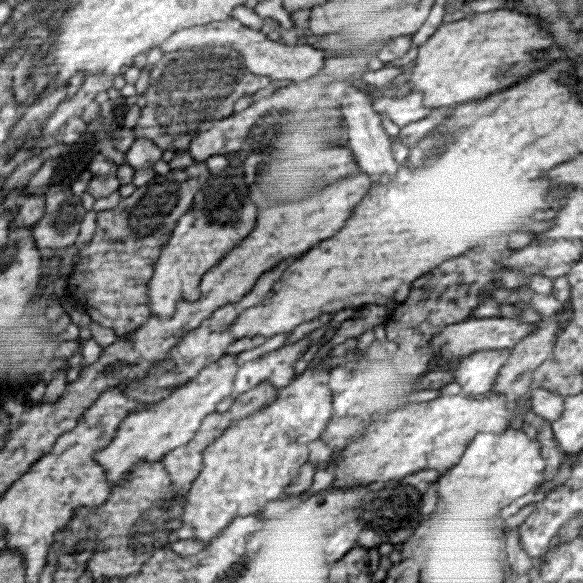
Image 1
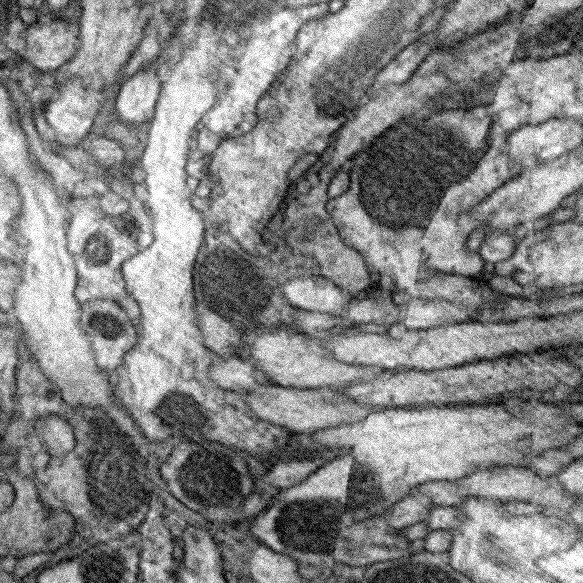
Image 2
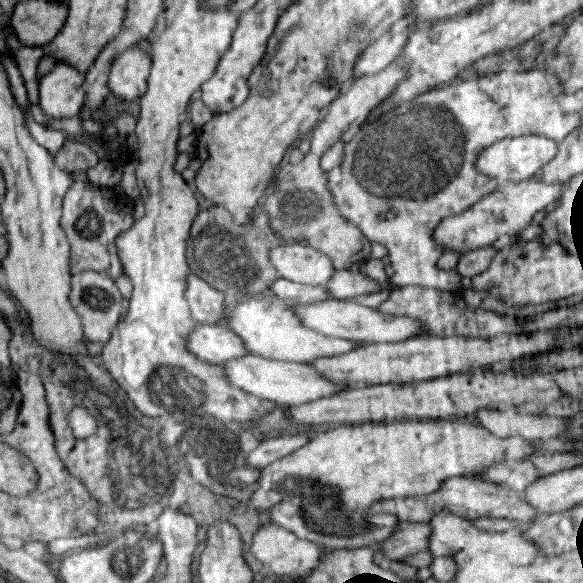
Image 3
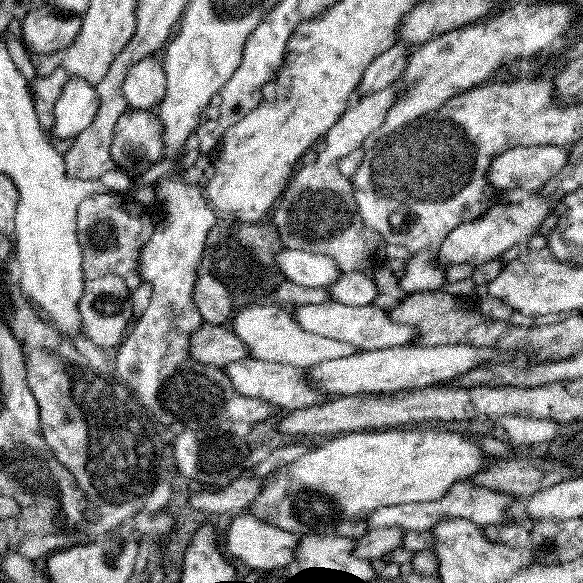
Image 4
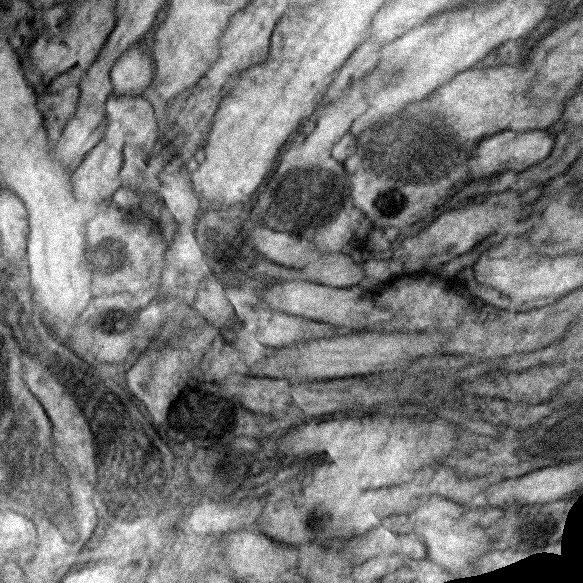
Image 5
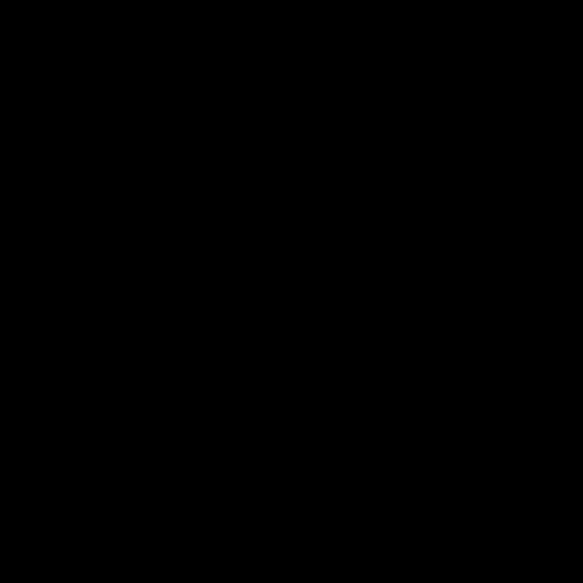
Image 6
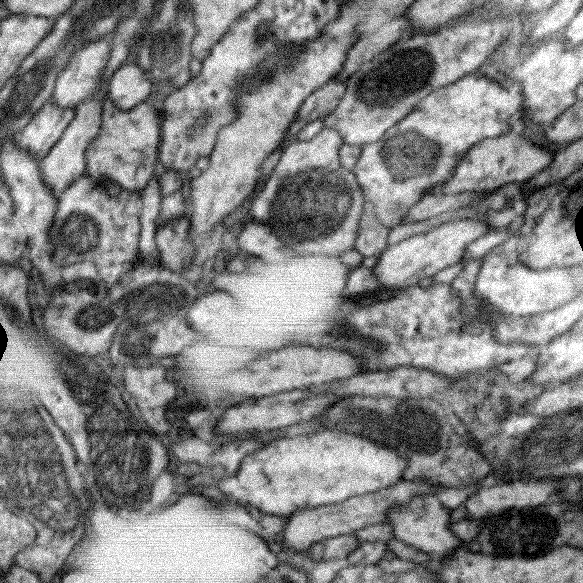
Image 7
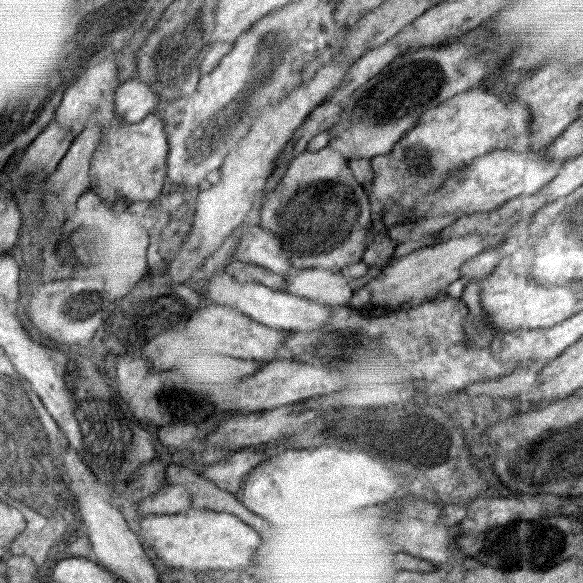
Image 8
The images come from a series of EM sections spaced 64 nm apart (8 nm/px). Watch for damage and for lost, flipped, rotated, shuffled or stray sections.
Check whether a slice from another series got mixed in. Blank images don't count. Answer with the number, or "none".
1

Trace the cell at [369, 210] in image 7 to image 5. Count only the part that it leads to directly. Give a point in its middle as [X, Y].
[377, 243]

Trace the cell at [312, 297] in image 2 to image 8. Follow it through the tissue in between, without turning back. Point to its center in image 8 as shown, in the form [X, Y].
[257, 245]

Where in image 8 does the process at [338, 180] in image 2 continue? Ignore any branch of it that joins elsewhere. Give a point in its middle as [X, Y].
[364, 172]

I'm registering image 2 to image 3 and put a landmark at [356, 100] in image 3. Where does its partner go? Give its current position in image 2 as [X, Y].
[364, 127]

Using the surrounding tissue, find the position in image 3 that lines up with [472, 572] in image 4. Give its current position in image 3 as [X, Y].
[488, 578]

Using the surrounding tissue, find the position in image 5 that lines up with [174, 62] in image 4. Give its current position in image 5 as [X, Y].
[162, 45]

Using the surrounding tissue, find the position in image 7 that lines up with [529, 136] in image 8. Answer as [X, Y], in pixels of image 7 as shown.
[521, 124]

